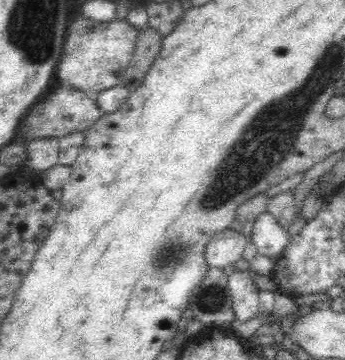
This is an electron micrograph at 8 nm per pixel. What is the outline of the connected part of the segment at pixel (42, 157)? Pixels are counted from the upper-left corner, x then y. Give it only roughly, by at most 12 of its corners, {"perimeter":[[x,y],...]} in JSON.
{"perimeter":[[41,138],[26,144],[27,168],[38,174],[59,160],[60,140]]}

